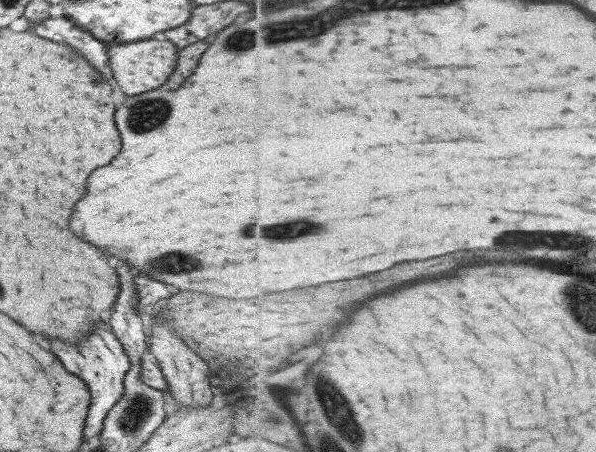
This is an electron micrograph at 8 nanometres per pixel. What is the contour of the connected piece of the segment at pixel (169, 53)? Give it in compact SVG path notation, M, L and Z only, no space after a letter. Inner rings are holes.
M142 39L136 42L127 42L120 45L110 46L108 58L110 68L116 84L120 86L120 92L126 96L134 96L140 92L148 92L164 84L168 74L174 70L177 52L179 51L170 41L156 39Z

